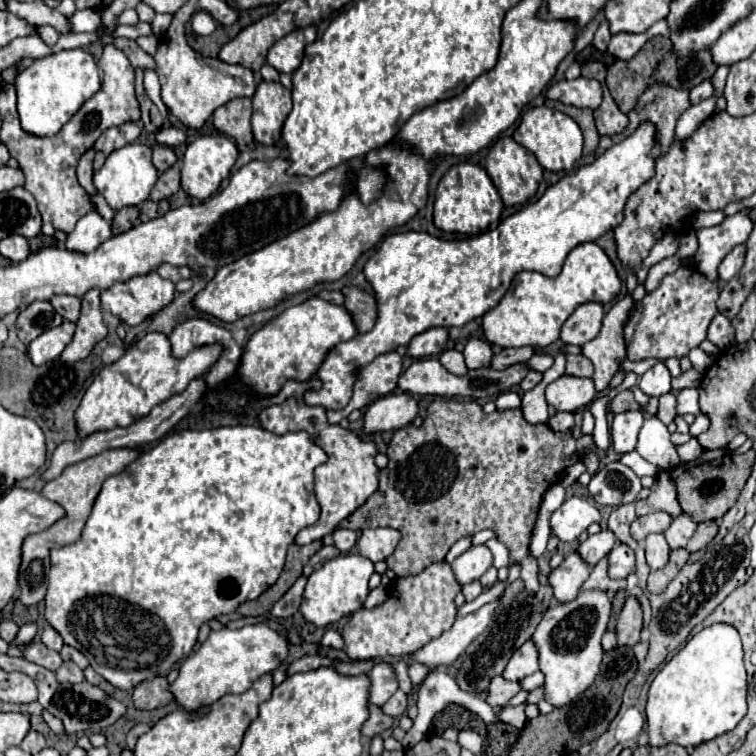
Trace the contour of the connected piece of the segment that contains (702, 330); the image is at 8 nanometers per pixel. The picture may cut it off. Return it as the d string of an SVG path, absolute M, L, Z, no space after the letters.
M694 265L680 267L676 273L666 275L660 287L648 293L634 313L634 317L624 327L626 357L630 361L642 361L648 357L668 359L668 357L686 357L690 349L698 347L706 339L706 329L716 309L718 285L706 281Z

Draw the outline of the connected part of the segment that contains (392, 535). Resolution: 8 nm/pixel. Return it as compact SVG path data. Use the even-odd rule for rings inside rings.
M364 529L358 539L358 551L362 557L370 559L372 563L384 561L396 549L400 541L400 533L396 529Z

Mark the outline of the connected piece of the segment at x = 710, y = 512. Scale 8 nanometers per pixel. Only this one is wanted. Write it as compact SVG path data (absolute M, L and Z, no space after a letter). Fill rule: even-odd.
M746 451L742 455L726 455L718 461L706 461L692 467L686 467L684 473L674 477L678 503L686 515L692 517L694 523L702 521L716 521L720 519L738 499L742 487L746 485L754 465L754 451Z

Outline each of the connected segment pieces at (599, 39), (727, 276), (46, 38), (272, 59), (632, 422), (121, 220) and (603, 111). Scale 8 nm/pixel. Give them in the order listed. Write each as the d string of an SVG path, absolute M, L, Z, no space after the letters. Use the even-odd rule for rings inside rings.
M604 21L600 27L598 27L598 31L596 31L596 35L594 35L594 47L598 49L598 51L606 51L606 45L608 45L608 41L610 41L610 31L608 31L608 23Z
M736 245L736 247L724 257L724 261L720 263L720 267L718 267L718 277L724 279L724 281L730 281L732 277L736 277L738 271L742 269L742 265L744 265L744 255L746 255L746 247L744 247L744 245Z
M40 25L40 27L36 27L36 33L40 35L40 39L42 39L46 45L54 45L54 43L58 41L58 37L60 37L60 33L58 33L54 27L50 27L50 25Z
M300 29L288 33L286 37L278 39L268 51L268 65L272 65L278 73L294 73L304 57L306 39Z
M626 411L620 415L614 415L612 421L612 447L618 455L630 453L636 449L638 443L638 431L644 423L644 417L638 411Z
M122 207L120 211L116 211L114 221L112 221L112 233L118 235L118 233L124 233L124 231L132 229L134 225L138 225L140 223L138 215L140 215L138 207Z
M604 87L604 101L598 109L594 109L594 121L600 135L616 135L622 133L628 125L628 117L616 107L612 95Z

